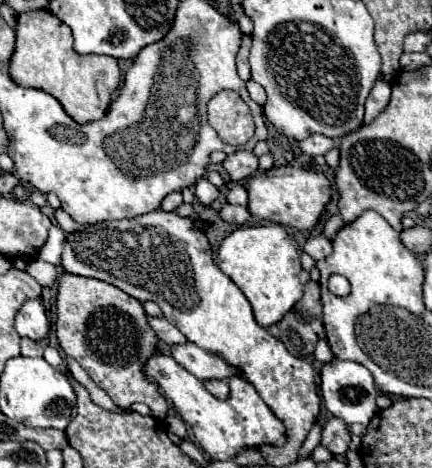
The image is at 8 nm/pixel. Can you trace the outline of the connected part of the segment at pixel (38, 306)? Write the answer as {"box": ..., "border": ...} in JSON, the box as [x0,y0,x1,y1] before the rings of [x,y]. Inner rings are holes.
{"box":[16,301,48,341],"border":[[[26,301],[16,313],[16,331],[20,337],[28,337],[32,341],[42,341],[48,335],[48,319],[40,301]]]}

